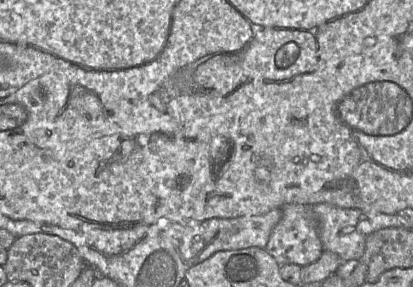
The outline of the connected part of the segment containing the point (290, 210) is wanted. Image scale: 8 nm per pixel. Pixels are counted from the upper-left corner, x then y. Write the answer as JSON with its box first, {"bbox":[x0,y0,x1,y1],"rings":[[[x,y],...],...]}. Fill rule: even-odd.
{"bbox":[264,203,323,267],"rings":[[[291,203],[281,209],[281,218],[272,229],[269,240],[264,248],[280,266],[297,264],[301,267],[317,261],[322,252],[323,245],[319,237],[317,218],[312,206]]]}

